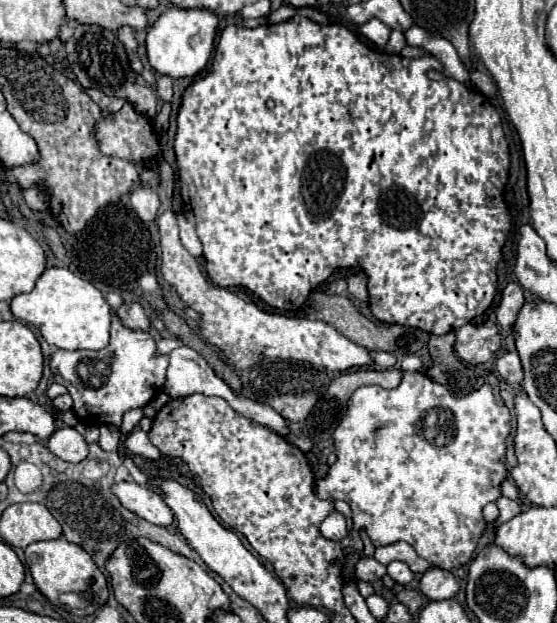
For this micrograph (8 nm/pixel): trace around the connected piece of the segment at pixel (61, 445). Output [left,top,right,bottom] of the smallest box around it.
[47,426,87,462]

